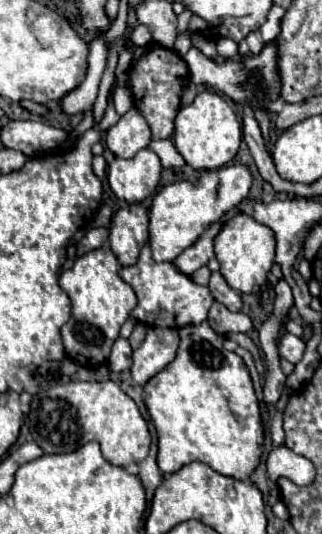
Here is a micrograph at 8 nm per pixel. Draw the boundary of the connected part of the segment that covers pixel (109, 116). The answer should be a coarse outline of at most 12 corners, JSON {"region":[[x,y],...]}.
{"region":[[112,95],[100,124],[93,129],[107,131],[118,122],[120,116],[115,111]]}

